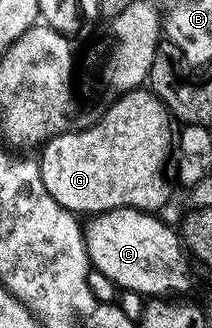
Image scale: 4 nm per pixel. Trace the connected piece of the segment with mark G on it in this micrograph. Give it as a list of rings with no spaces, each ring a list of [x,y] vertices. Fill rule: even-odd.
[[[139,89],[128,92],[127,95],[121,96],[115,101],[113,105],[102,115],[98,122],[94,123],[91,127],[85,128],[82,131],[69,131],[63,135],[52,137],[41,148],[42,155],[38,159],[38,168],[40,169],[40,177],[44,181],[44,189],[48,189],[48,193],[52,197],[56,197],[56,201],[64,209],[74,212],[79,217],[98,217],[107,211],[115,211],[121,207],[131,207],[137,211],[145,211],[147,213],[161,212],[161,207],[165,205],[170,199],[170,183],[166,180],[166,162],[171,162],[172,159],[172,144],[175,142],[176,135],[172,130],[170,132],[170,119],[172,123],[172,111],[165,107],[152,92],[146,91],[147,89]]]

